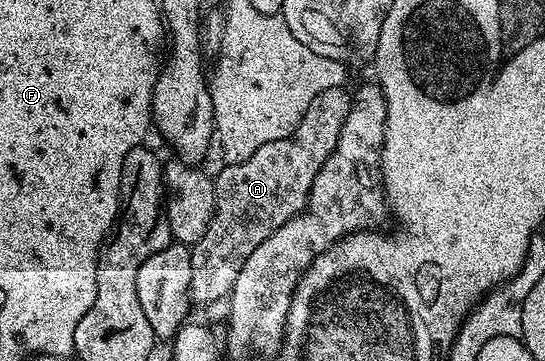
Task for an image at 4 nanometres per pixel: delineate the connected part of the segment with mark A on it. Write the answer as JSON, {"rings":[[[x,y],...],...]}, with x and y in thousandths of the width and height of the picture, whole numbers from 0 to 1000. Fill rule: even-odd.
{"rings":[[[637,241],[591,249],[591,260],[569,283],[561,316],[554,316],[554,338],[547,338],[532,377],[488,393],[488,404],[473,404],[451,449],[411,454],[406,476],[394,479],[393,604],[385,626],[378,626],[378,648],[371,648],[367,668],[349,687],[354,776],[347,803],[361,845],[380,848],[394,831],[413,828],[424,812],[437,748],[444,748],[451,715],[459,715],[459,704],[466,704],[466,693],[473,693],[473,681],[488,670],[510,626],[532,615],[532,604],[563,576],[576,493],[583,471],[591,471],[598,438],[606,438],[644,291],[646,269]]]}

